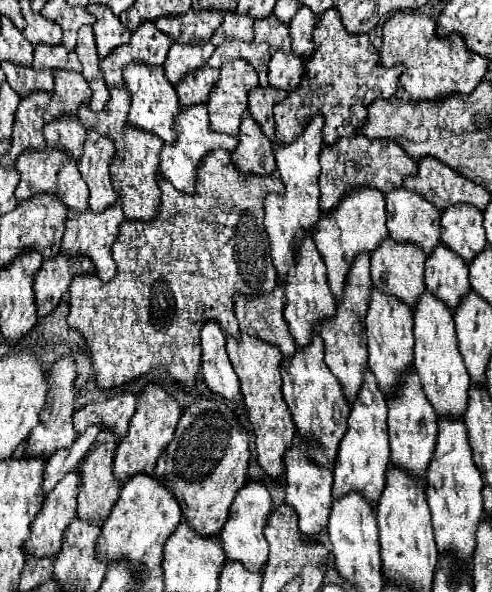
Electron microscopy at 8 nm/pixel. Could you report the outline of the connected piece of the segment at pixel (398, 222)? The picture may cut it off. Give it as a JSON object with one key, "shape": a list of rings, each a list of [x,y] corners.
{"shape":[[[394,189],[386,195],[388,231],[396,241],[418,243],[426,255],[440,243],[440,213],[418,193]]]}

